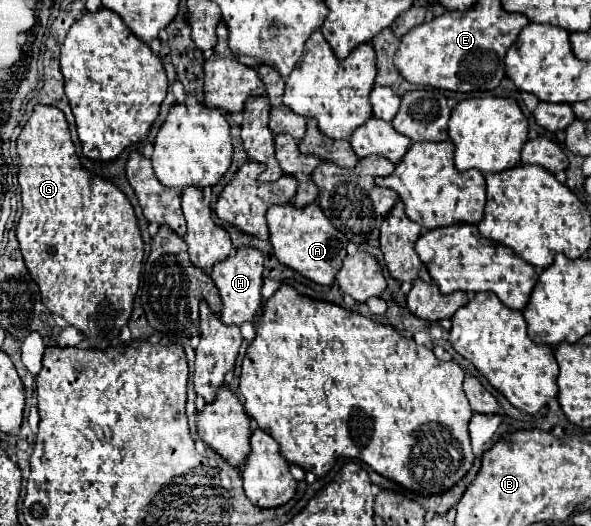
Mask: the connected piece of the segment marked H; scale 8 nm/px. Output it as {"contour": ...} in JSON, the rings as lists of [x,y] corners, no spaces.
{"contour":[[[239,246],[233,256],[227,256],[227,260],[221,260],[211,268],[209,276],[215,282],[221,300],[223,300],[223,310],[219,318],[223,324],[237,324],[241,326],[243,322],[253,322],[255,314],[261,308],[261,284],[263,284],[263,252],[253,246]]]}

